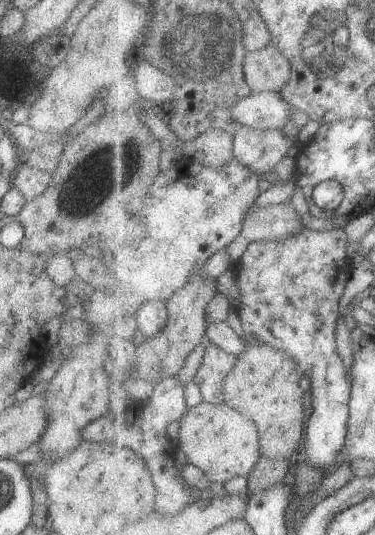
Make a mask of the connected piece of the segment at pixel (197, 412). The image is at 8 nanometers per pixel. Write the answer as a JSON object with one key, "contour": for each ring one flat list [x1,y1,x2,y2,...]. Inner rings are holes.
{"contour":[[203,401,192,406,181,419,181,448,191,465,203,468,213,482,225,484,234,477,242,476,248,479,263,457,261,439,258,423,242,415,238,409,232,409,230,405,212,405],[216,451,222,451,222,461,218,461]]}

